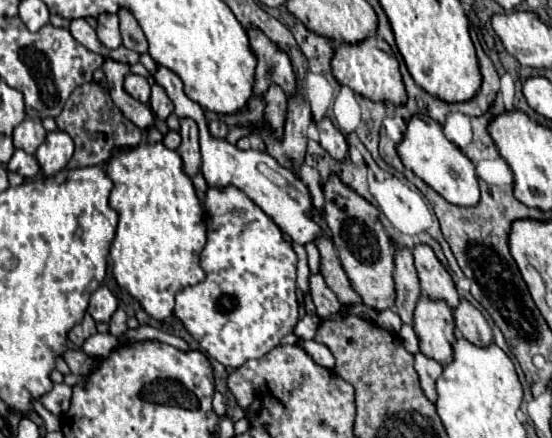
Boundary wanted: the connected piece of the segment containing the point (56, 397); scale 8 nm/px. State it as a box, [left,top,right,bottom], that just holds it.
[41,384,71,416]

